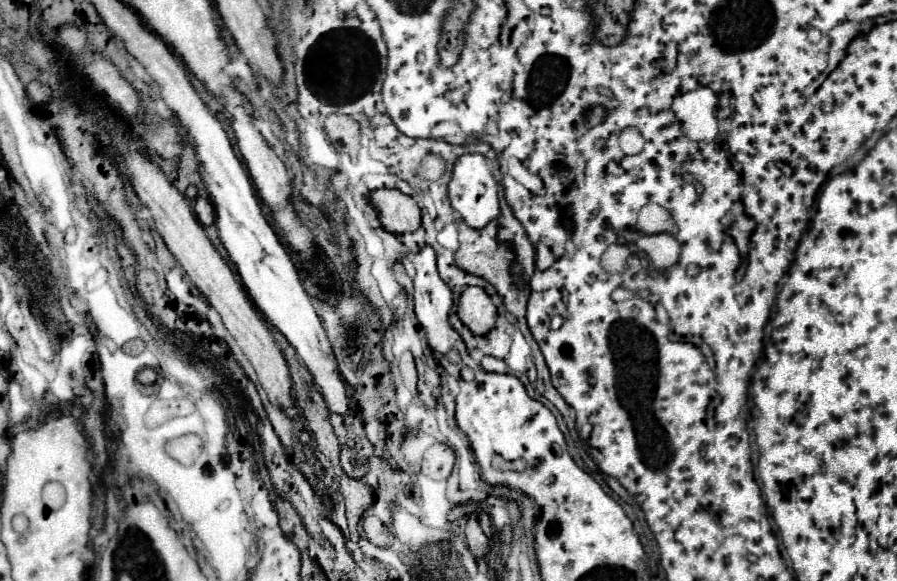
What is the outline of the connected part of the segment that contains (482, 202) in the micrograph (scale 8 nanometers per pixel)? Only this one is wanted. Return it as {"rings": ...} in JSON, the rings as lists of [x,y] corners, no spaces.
{"rings":[[[467,153],[461,159],[457,159],[453,167],[453,177],[449,183],[449,199],[451,207],[461,215],[465,225],[471,229],[483,229],[487,223],[497,219],[499,211],[499,197],[497,197],[497,181],[489,173],[487,159],[479,153]]]}

